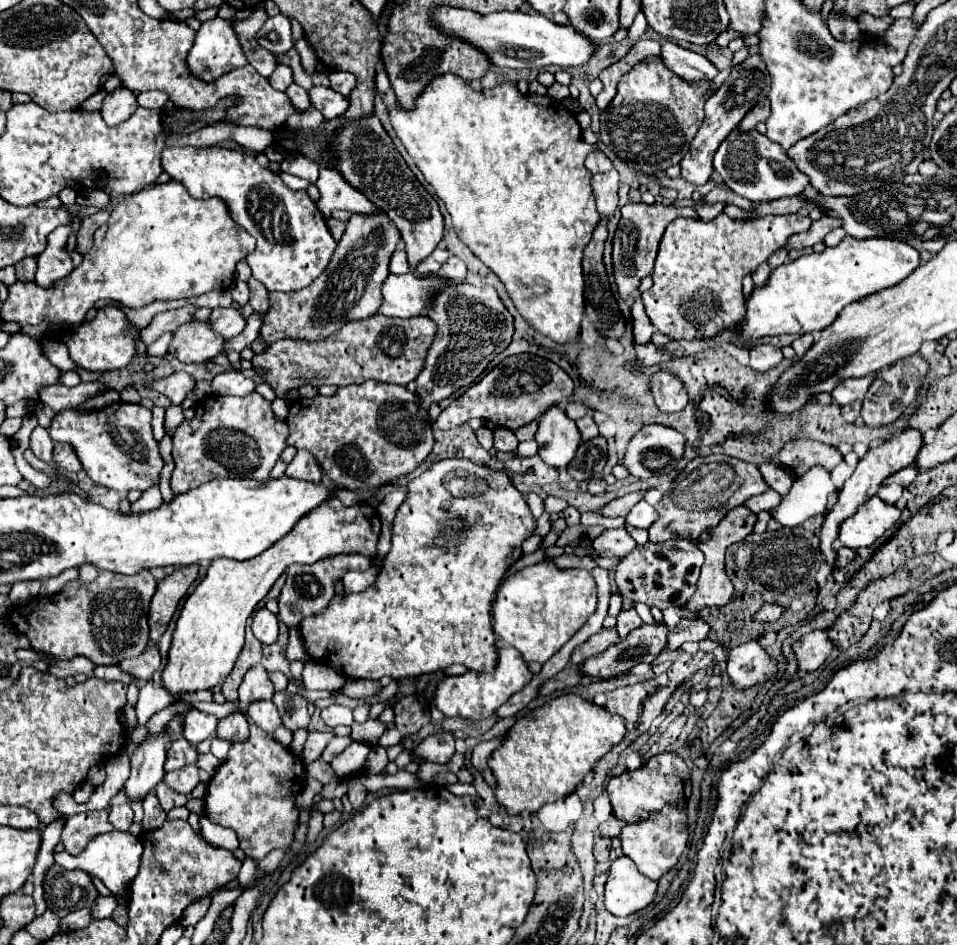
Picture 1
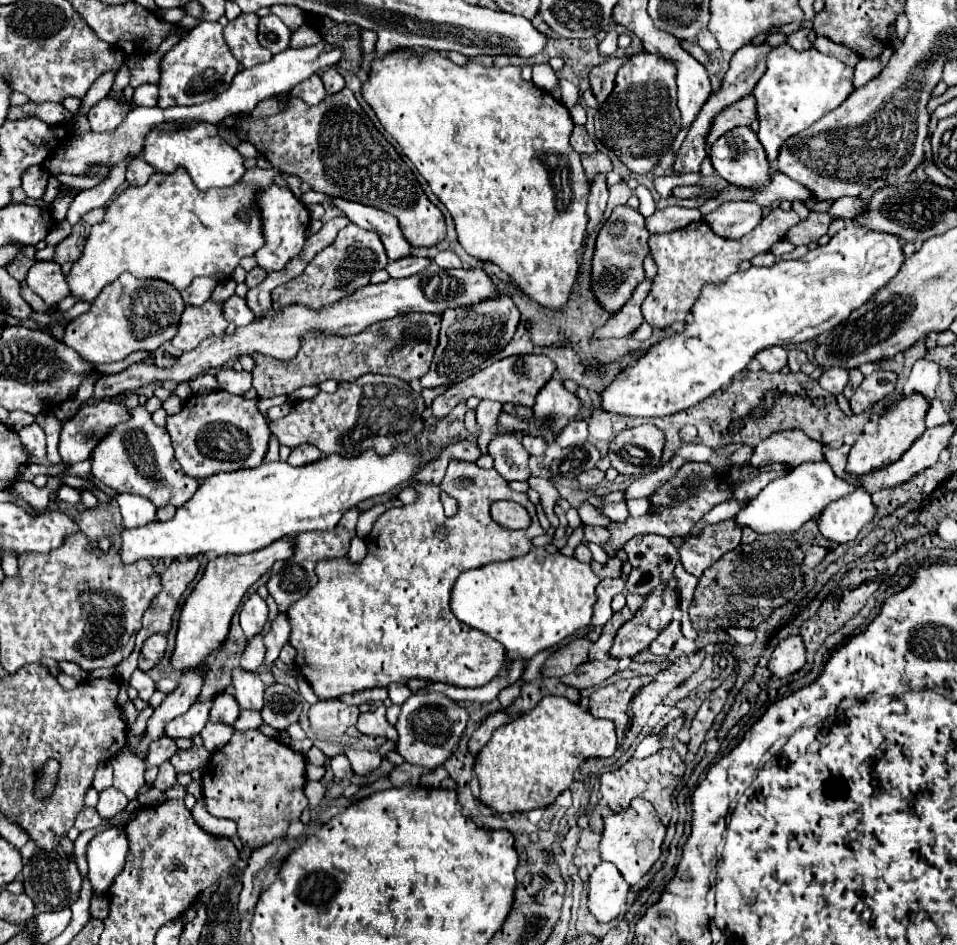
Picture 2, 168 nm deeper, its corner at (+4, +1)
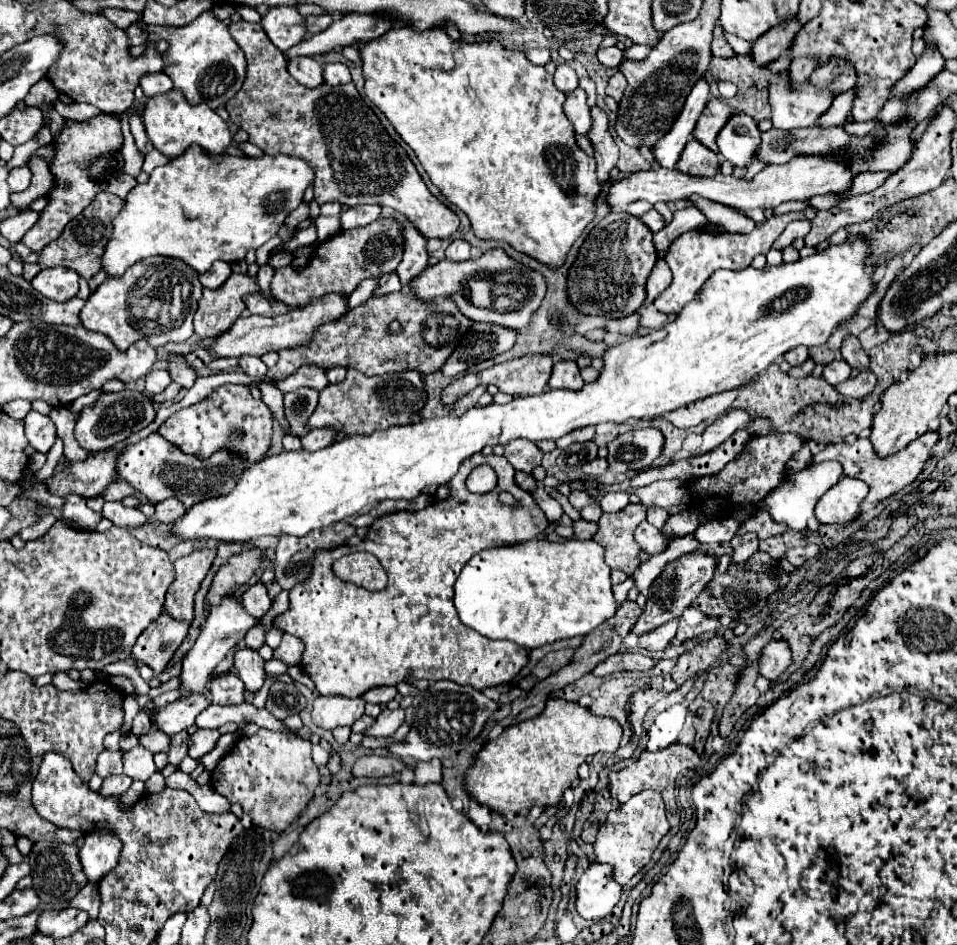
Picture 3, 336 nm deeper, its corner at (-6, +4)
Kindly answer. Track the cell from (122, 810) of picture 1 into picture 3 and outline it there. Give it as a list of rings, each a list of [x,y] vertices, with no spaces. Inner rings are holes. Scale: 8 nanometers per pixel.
[[[110,775],[104,779],[100,793],[102,793],[102,797],[120,797],[122,793],[126,793],[130,783],[132,783],[132,779],[126,775]]]

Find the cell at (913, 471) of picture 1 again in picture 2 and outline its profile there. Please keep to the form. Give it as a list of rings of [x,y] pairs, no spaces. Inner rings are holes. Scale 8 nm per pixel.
[[[826,460],[804,462],[792,468],[786,476],[770,482],[756,498],[748,500],[732,520],[742,528],[750,526],[758,534],[794,534],[804,522],[816,518],[832,500],[838,500],[838,496],[846,496],[852,490],[856,490],[856,486],[844,484]]]

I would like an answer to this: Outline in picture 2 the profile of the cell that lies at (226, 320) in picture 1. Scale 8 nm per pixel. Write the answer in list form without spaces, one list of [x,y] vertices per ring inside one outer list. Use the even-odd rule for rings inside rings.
[[[236,294],[224,302],[224,316],[228,322],[234,322],[236,326],[250,324],[254,320],[254,312],[248,308],[246,298],[240,298]]]

